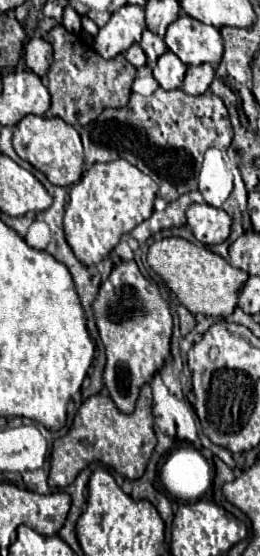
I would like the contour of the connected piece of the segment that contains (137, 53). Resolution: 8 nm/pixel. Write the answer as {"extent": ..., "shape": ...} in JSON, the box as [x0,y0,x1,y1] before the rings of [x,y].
{"extent":[126,44,146,68],"shape":[[[132,44],[128,50],[126,50],[126,60],[132,64],[132,66],[136,66],[136,68],[140,68],[140,66],[144,66],[146,64],[146,54],[144,54],[144,50],[138,46],[138,44]]]}

